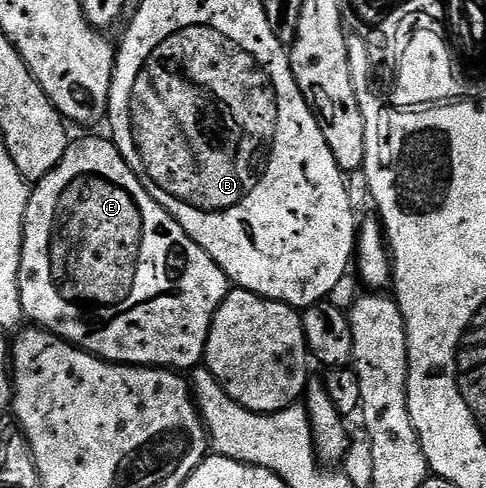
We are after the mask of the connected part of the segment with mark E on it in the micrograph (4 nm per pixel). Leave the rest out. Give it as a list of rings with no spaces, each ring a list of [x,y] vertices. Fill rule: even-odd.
[[[103,137],[72,140],[61,163],[57,163],[57,167],[53,167],[53,171],[49,171],[49,175],[41,178],[31,189],[31,198],[23,220],[23,250],[19,268],[23,316],[32,326],[45,329],[55,337],[92,353],[94,357],[100,357],[102,361],[113,361],[116,365],[150,365],[156,369],[176,371],[194,370],[204,360],[207,352],[207,340],[215,312],[219,310],[219,304],[227,298],[227,276],[225,271],[221,271],[219,264],[183,230],[181,223],[177,223],[177,219],[173,219],[173,215],[169,215],[169,211],[165,211],[161,203],[151,198],[149,191],[132,169],[131,162],[123,156],[115,142]]]

